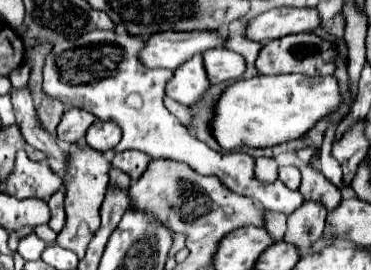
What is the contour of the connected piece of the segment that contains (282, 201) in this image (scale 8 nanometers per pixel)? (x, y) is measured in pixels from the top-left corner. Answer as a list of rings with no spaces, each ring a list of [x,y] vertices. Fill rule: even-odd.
[[[91,31],[73,41],[53,45],[51,53],[45,59],[43,67],[43,91],[47,97],[61,101],[65,107],[87,109],[101,121],[115,121],[123,137],[117,145],[117,151],[139,149],[149,153],[153,159],[169,159],[191,165],[199,175],[215,175],[219,181],[233,193],[255,199],[265,211],[289,215],[305,203],[305,197],[299,191],[287,189],[279,179],[273,183],[263,183],[255,177],[255,159],[243,151],[213,151],[205,143],[197,141],[189,131],[171,115],[163,105],[165,85],[171,77],[167,69],[147,69],[137,59],[139,49],[143,47],[141,39],[133,39],[125,33],[115,31]],[[129,93],[139,93],[143,99],[141,109],[125,105]]]

